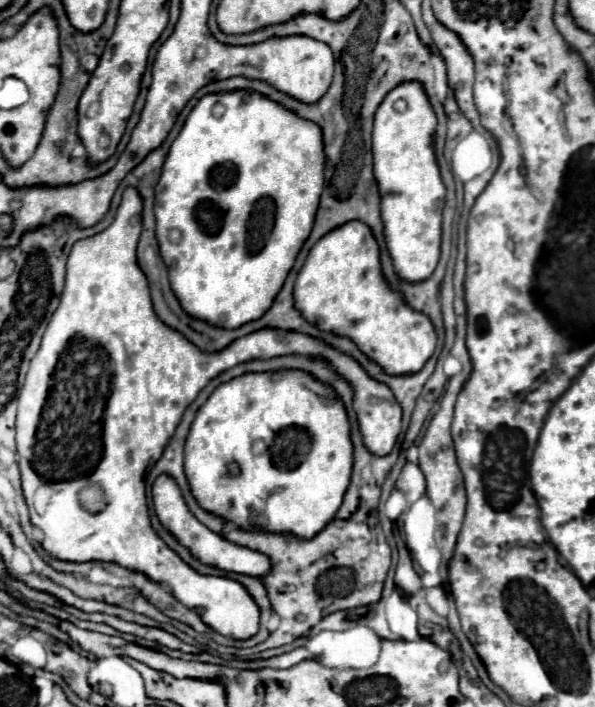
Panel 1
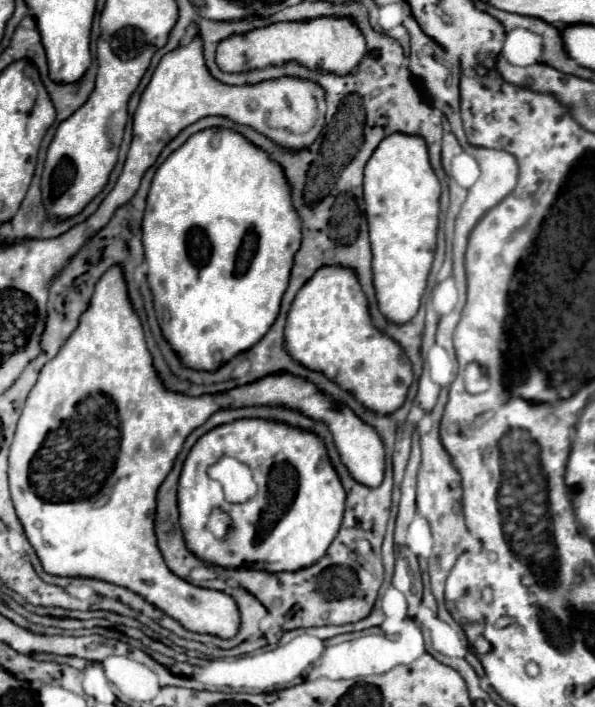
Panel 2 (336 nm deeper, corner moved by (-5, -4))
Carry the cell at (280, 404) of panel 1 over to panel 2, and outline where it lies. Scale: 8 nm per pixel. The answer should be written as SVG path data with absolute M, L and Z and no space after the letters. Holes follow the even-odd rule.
M253 418L253 420L235 420L231 424L217 426L197 440L197 444L191 448L183 464L177 500L181 500L179 524L183 526L185 546L197 558L203 558L203 562L209 562L221 568L249 566L249 568L267 570L267 572L295 572L295 570L313 566L327 552L329 544L333 542L341 526L343 508L345 508L345 490L327 458L327 450L319 436L311 432L303 432L299 428L291 428L281 422ZM221 456L237 458L239 462L247 464L253 470L253 478L259 490L251 500L243 504L229 504L223 498L223 490L219 488L219 484L207 476L207 468L215 464ZM215 506L221 506L233 518L233 532L223 542L215 540L211 532L205 530L209 514Z

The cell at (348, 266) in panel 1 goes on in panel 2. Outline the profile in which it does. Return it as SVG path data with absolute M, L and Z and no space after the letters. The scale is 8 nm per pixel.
M323 266L315 278L299 290L285 324L287 354L303 362L309 370L327 374L331 382L351 390L357 402L375 414L393 414L403 406L413 382L411 364L401 346L379 332L369 318L367 298L353 270L341 266Z

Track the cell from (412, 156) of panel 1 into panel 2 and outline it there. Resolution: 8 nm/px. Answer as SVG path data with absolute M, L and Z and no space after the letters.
M391 134L365 166L363 198L373 250L373 286L379 312L393 324L409 322L421 304L435 254L439 224L439 180L429 164L427 144L419 136Z

